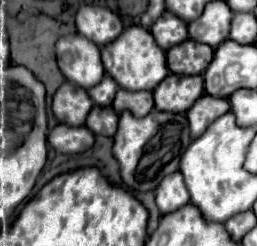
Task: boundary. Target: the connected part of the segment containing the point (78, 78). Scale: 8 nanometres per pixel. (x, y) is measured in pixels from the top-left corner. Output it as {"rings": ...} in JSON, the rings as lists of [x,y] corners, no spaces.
{"rings":[[[80,34],[60,36],[56,40],[56,60],[68,82],[82,88],[92,88],[104,76],[100,48]]]}

